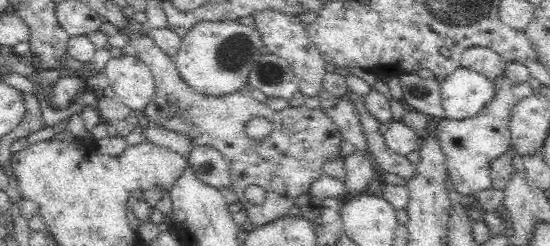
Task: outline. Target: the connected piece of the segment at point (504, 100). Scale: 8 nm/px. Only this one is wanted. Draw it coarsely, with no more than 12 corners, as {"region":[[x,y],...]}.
{"region":[[504,73],[462,121],[432,125],[455,192],[492,187],[491,161],[511,148],[519,101]]}

